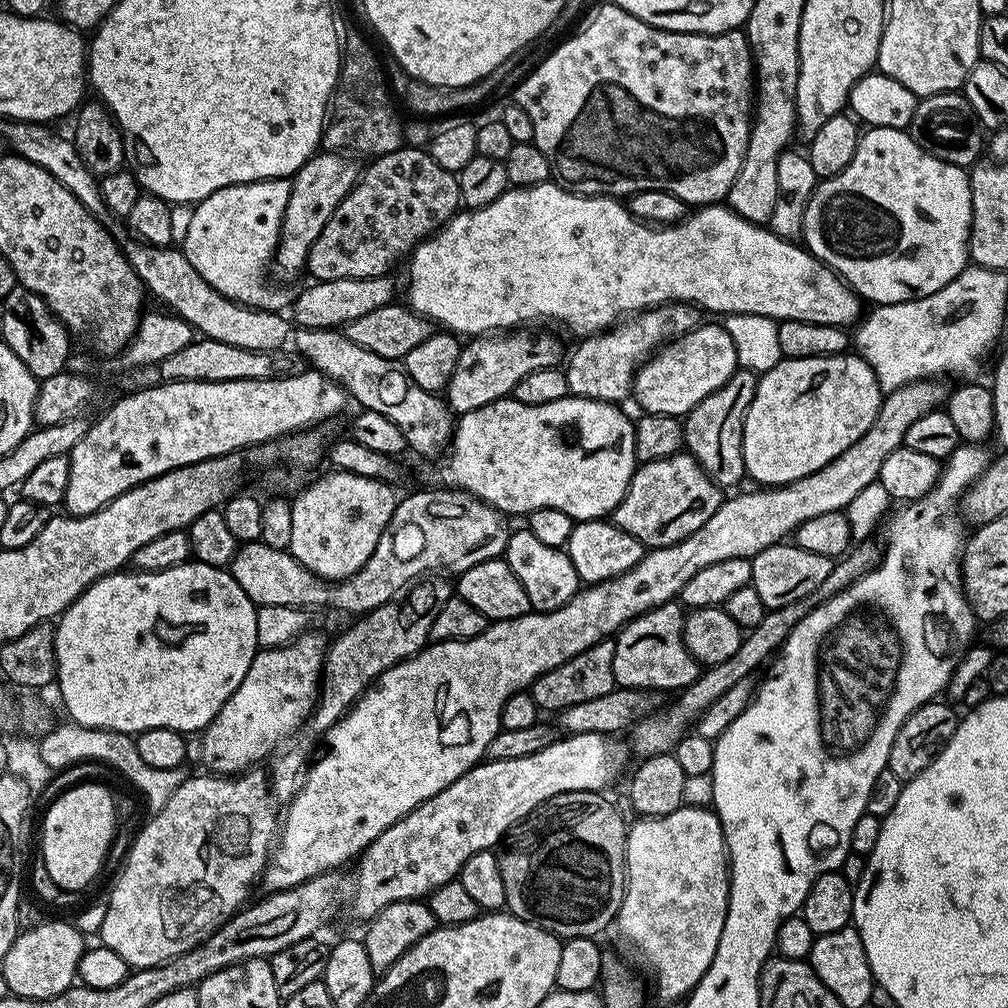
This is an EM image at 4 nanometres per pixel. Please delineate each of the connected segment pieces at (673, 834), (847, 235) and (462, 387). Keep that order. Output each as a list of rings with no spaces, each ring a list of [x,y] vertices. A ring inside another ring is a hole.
[[[687,806],[665,816],[646,816],[635,822],[626,838],[624,897],[614,928],[620,931],[620,940],[632,951],[633,958],[641,960],[652,971],[657,994],[664,1000],[683,1001],[714,962],[722,926],[726,926],[730,865],[722,822],[712,808]]]
[[[868,128],[858,142],[858,150],[854,150],[854,158],[850,158],[850,166],[837,176],[821,179],[812,192],[810,202],[806,206],[802,244],[816,259],[828,265],[845,284],[849,285],[861,301],[872,300],[873,305],[897,304],[907,300],[917,300],[920,296],[934,294],[934,290],[942,290],[946,282],[954,282],[964,268],[969,267],[968,239],[972,229],[972,199],[970,198],[970,182],[968,172],[954,166],[950,162],[942,162],[942,158],[934,158],[934,154],[926,154],[914,138],[910,138],[903,128]]]
[[[512,330],[507,334],[485,334],[469,339],[458,354],[458,366],[446,389],[446,403],[453,413],[478,410],[495,400],[511,397],[518,382],[534,370],[555,368],[561,363],[560,344],[552,336],[539,336],[536,330]]]

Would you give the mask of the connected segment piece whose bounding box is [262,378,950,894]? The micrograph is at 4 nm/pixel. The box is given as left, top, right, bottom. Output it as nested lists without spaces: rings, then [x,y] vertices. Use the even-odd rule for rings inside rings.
[[[936,378],[910,382],[898,390],[889,392],[881,399],[878,414],[874,418],[874,422],[870,422],[870,430],[866,430],[866,434],[862,434],[862,438],[858,438],[858,442],[854,442],[854,446],[842,450],[842,454],[838,454],[838,458],[826,462],[826,466],[822,466],[822,470],[814,470],[814,474],[806,474],[806,478],[798,478],[789,484],[760,486],[755,489],[757,492],[744,492],[741,496],[730,497],[729,500],[728,497],[721,499],[718,510],[707,520],[706,526],[698,526],[698,530],[694,530],[694,534],[690,534],[690,538],[686,538],[682,542],[671,544],[665,548],[654,548],[645,551],[642,559],[638,561],[629,572],[621,576],[615,576],[613,580],[607,580],[601,584],[581,587],[580,591],[576,593],[576,596],[570,598],[570,602],[566,602],[566,606],[562,606],[558,610],[554,610],[553,612],[531,611],[518,618],[498,620],[489,623],[488,629],[482,634],[478,634],[478,638],[470,638],[469,640],[438,640],[429,643],[420,652],[417,652],[415,656],[411,656],[409,660],[403,660],[387,668],[386,671],[383,672],[382,675],[380,675],[380,677],[378,677],[378,679],[376,679],[376,681],[356,700],[356,703],[352,705],[348,713],[326,733],[328,749],[326,749],[317,760],[315,757],[315,759],[311,761],[310,767],[303,773],[302,783],[297,787],[296,796],[292,799],[291,804],[288,805],[288,811],[285,812],[282,817],[278,839],[275,841],[274,847],[270,853],[268,865],[264,867],[262,888],[264,884],[265,889],[263,891],[268,894],[281,892],[287,888],[298,886],[310,878],[320,876],[323,872],[340,870],[340,867],[342,867],[347,860],[355,861],[365,848],[371,846],[374,842],[374,838],[378,838],[378,834],[382,834],[390,826],[394,826],[394,822],[398,822],[403,816],[413,812],[418,805],[422,802],[426,802],[434,794],[446,790],[446,786],[450,786],[455,780],[462,778],[462,774],[466,774],[471,768],[475,768],[477,764],[485,759],[490,742],[502,731],[500,719],[502,718],[502,706],[506,706],[506,698],[531,689],[532,684],[542,674],[546,674],[550,670],[562,666],[562,662],[570,662],[570,658],[574,658],[578,654],[590,650],[590,646],[615,637],[620,629],[623,628],[625,624],[630,623],[634,617],[640,616],[643,612],[650,611],[651,608],[673,603],[673,601],[679,597],[680,591],[686,586],[686,582],[690,582],[690,578],[694,578],[694,574],[698,574],[698,570],[706,570],[706,566],[710,566],[714,562],[726,562],[726,558],[751,560],[752,557],[762,554],[762,550],[766,550],[770,546],[781,543],[785,538],[791,537],[796,529],[802,526],[802,522],[806,522],[810,518],[818,518],[818,514],[844,512],[848,504],[854,502],[854,498],[860,491],[866,490],[866,486],[870,486],[879,481],[882,462],[886,462],[886,457],[890,454],[894,454],[894,450],[901,448],[906,438],[906,430],[910,430],[910,426],[914,426],[914,422],[918,422],[918,418],[922,418],[926,414],[937,411],[937,409],[947,401],[949,395],[949,385],[944,385],[944,382]]]

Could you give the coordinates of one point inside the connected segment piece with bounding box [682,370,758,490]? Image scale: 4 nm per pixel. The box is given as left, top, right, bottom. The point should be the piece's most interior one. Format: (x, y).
(714, 431)

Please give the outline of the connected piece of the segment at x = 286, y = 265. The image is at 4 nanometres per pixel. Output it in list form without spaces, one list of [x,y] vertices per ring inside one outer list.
[[[320,150],[296,171],[295,176],[291,177],[292,189],[286,202],[280,227],[280,241],[276,244],[274,257],[275,271],[277,268],[286,279],[292,280],[299,272],[303,273],[307,269],[310,246],[314,246],[318,234],[322,234],[322,226],[330,222],[330,214],[334,214],[342,198],[346,198],[348,191],[360,179],[361,169],[356,168],[352,160],[355,159],[338,152]]]

